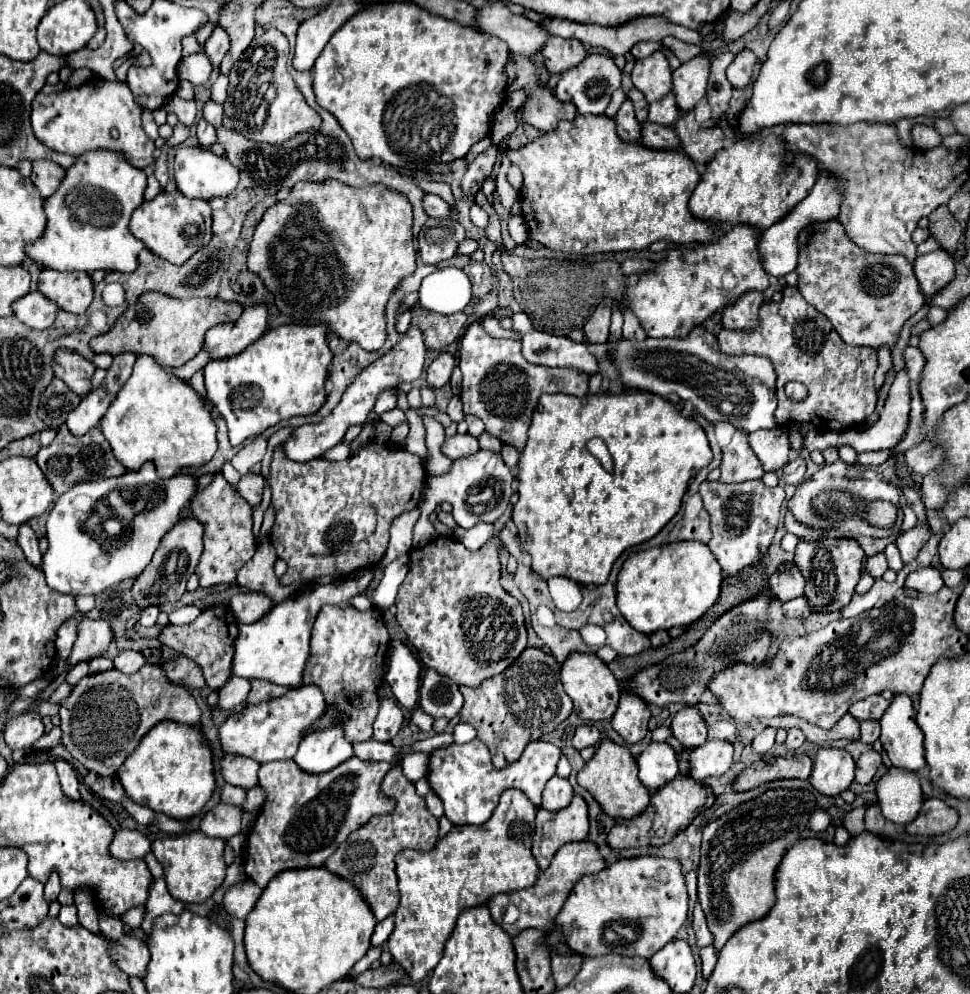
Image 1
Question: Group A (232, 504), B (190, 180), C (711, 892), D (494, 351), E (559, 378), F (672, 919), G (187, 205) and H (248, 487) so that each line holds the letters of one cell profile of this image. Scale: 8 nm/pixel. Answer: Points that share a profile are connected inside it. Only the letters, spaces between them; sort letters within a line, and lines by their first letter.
A
B
C
D E
F
G
H

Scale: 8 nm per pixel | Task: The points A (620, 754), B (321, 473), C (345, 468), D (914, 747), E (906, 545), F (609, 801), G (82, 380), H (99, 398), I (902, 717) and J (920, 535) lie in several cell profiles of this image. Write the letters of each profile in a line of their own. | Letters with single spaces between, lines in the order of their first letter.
A F
B C
D I
E J
G
H

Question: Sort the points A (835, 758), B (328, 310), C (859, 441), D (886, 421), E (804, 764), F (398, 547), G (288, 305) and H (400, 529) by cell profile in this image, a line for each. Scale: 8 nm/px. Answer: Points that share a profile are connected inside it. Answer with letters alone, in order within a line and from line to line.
A
B G
C D
E
F H

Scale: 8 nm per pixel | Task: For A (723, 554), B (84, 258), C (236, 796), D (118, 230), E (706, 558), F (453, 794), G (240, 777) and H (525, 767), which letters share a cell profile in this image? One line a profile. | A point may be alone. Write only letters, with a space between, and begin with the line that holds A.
A
B D
C
E
F H
G

